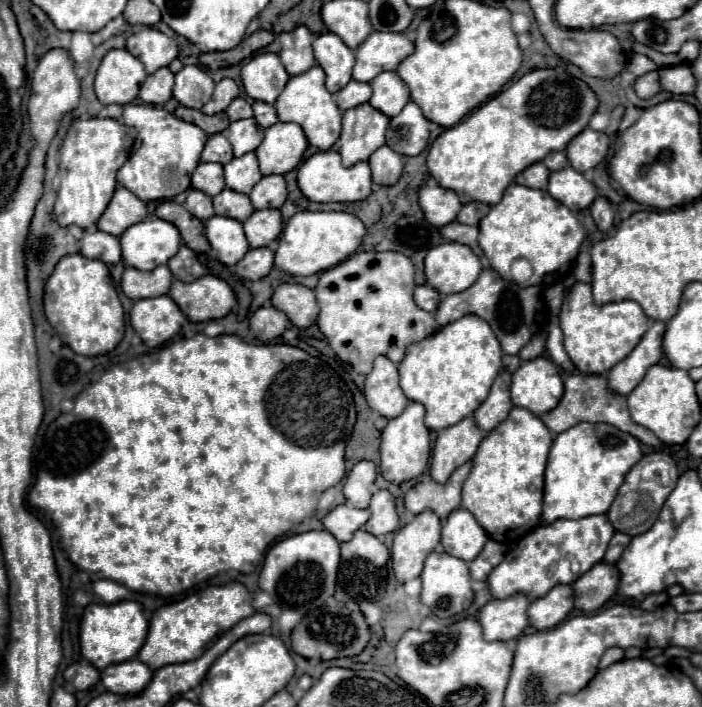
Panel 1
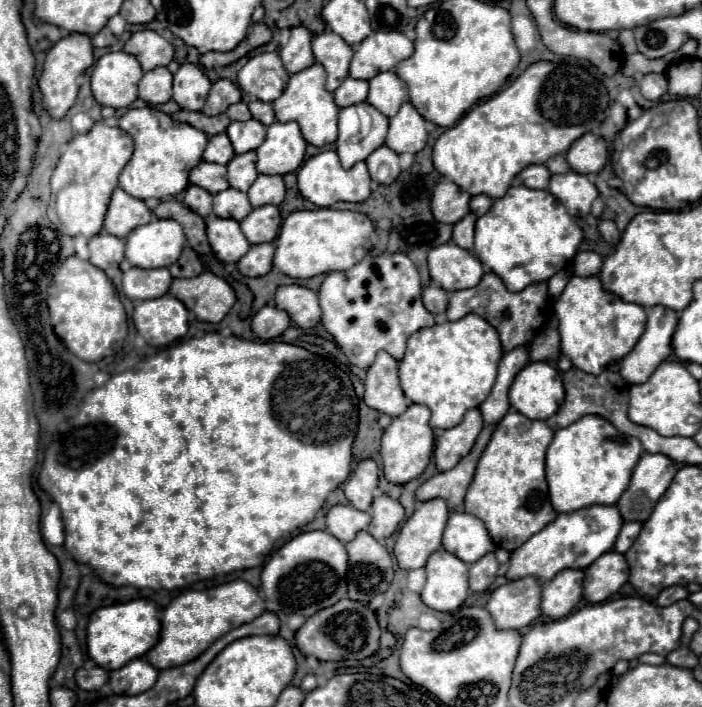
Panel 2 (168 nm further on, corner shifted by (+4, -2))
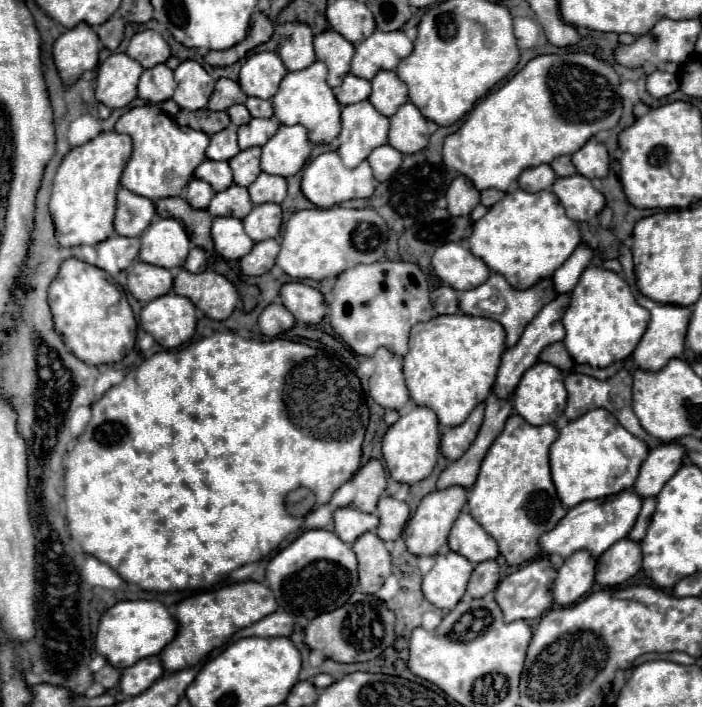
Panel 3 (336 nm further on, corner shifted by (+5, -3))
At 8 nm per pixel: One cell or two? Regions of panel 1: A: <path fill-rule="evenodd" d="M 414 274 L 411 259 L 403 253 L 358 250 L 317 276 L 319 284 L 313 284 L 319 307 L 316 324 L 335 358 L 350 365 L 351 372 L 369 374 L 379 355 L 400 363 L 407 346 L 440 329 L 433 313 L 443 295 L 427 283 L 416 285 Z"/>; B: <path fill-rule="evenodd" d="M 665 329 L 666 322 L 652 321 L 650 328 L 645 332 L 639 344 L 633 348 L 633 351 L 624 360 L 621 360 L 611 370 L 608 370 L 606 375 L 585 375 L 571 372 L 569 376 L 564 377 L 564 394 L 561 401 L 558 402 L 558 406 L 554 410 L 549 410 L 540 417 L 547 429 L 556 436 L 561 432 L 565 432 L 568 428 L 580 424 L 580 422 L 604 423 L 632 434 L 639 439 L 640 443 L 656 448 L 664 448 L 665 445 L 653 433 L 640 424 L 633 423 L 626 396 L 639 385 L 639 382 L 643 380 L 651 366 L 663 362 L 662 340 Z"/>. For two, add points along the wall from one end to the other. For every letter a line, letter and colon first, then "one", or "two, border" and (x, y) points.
A: two, border (415, 284), (412, 292), (413, 300), (420, 307), (432, 313)
B: two, border (606, 375), (607, 388), (612, 392), (621, 393), (625, 397)

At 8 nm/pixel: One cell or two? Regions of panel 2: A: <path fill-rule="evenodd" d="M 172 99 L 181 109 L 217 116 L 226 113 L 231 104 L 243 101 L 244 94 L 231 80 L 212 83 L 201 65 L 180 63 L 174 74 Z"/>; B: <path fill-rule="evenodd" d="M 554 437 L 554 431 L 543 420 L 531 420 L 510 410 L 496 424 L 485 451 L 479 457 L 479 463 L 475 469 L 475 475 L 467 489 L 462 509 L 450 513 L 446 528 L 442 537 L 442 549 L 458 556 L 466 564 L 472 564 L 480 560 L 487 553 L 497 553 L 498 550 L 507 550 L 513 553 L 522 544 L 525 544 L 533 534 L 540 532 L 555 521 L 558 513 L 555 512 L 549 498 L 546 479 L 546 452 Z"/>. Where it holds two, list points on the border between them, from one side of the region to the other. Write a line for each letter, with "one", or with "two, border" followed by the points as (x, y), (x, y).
A: two, border (212, 83), (202, 105), (202, 110)
B: two, border (461, 509), (476, 515), (484, 523), (484, 527), (488, 531), (492, 542), (498, 549)

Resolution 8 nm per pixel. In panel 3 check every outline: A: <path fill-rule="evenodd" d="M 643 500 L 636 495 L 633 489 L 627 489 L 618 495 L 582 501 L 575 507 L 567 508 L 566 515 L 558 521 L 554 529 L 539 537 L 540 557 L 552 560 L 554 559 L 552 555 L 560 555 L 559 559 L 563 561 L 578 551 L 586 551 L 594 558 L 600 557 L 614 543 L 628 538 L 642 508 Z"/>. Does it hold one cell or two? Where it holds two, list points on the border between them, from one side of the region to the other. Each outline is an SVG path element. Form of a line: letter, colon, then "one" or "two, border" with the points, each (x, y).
A: one

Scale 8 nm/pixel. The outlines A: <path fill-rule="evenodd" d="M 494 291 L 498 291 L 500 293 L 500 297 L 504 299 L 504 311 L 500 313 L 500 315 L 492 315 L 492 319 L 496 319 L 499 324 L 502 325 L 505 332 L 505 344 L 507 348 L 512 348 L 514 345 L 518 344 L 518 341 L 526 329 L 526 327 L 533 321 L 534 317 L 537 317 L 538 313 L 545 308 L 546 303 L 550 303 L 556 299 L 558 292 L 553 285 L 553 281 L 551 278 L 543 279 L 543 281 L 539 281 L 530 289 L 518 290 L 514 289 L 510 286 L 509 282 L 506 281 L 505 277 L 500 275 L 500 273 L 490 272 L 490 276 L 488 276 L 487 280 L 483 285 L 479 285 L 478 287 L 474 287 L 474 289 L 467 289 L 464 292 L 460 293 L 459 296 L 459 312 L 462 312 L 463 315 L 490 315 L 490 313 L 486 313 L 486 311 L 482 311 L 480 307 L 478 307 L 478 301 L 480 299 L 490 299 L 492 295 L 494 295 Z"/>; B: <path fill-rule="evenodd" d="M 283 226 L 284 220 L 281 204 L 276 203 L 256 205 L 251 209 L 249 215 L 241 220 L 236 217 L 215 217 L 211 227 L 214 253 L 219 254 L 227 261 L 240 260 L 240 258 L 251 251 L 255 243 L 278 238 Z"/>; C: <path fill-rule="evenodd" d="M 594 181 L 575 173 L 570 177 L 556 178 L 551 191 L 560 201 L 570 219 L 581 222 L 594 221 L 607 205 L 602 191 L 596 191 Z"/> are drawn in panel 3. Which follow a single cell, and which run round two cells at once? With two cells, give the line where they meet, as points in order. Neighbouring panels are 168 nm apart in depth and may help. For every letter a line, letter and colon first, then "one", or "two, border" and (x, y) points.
A: one
B: two, border (241, 219), (245, 234), (254, 243)
C: one

